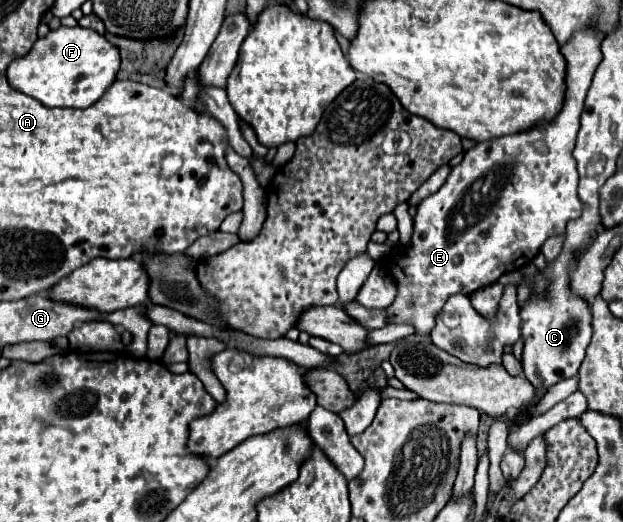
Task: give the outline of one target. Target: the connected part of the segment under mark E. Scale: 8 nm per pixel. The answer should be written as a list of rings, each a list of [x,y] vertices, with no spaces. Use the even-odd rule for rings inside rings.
[[[576,32],[576,36],[566,46],[562,46],[562,54],[568,62],[568,78],[566,102],[556,120],[542,122],[528,132],[500,136],[496,140],[472,146],[470,150],[466,150],[464,160],[452,168],[444,186],[418,204],[418,212],[414,216],[414,232],[408,248],[394,248],[392,254],[382,258],[382,262],[386,262],[384,268],[396,282],[398,290],[396,300],[386,308],[388,324],[410,324],[414,326],[416,334],[430,336],[436,324],[436,314],[452,294],[468,296],[478,288],[494,284],[502,274],[514,272],[520,266],[528,264],[538,254],[544,240],[564,234],[566,222],[582,214],[582,200],[578,196],[578,172],[572,150],[580,128],[584,98],[590,88],[592,74],[602,60],[600,40],[602,36],[596,32]],[[540,136],[542,142],[546,142],[546,150],[544,146],[538,148]]]

